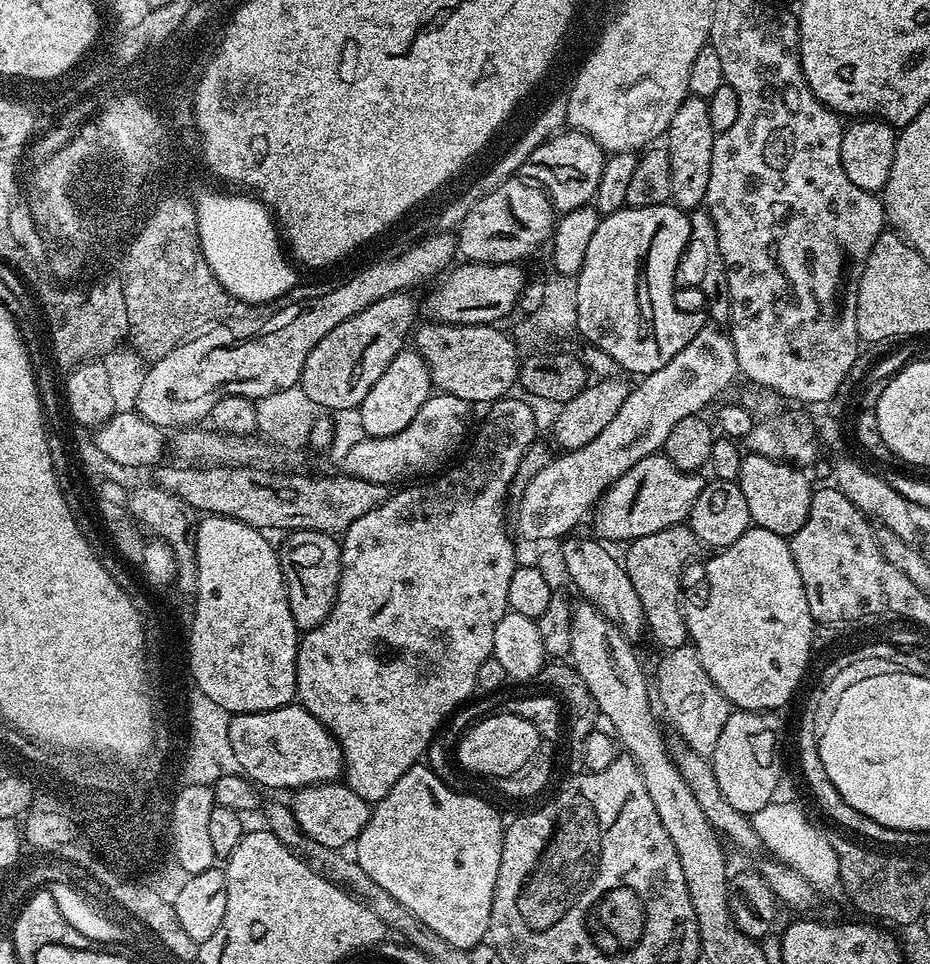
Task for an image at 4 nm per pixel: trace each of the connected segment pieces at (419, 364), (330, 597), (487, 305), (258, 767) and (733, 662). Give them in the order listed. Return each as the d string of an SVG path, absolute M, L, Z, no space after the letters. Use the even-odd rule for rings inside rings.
M415 350L399 352L390 362L390 366L386 366L382 378L374 382L370 394L366 394L366 398L360 403L358 415L360 424L364 427L363 435L389 436L398 434L398 430L406 430L406 426L410 426L410 418L414 418L414 414L422 410L422 406L433 392L432 375L428 373L426 362L419 352Z
M292 530L284 545L279 545L280 569L288 585L290 614L301 633L317 628L330 614L338 594L340 581L340 545L335 535L314 530Z
M457 263L435 281L436 288L429 290L424 304L422 300L422 312L424 308L425 314L428 315L425 317L437 324L496 324L503 316L517 311L526 283L526 277L520 267L519 263Z
M296 702L265 712L241 712L233 715L229 722L229 740L241 773L261 789L295 790L308 788L312 784L326 784L335 781L341 775L344 767L344 756L340 752L340 743L334 739L325 724L318 722L314 714L310 714Z
M750 526L738 542L709 556L712 557L704 568L704 580L708 583L704 604L684 608L688 639L698 650L706 674L710 674L714 686L722 690L729 704L745 712L780 710L776 708L782 707L795 694L808 668L808 658L813 655L814 621L810 606L806 606L806 590L802 578L798 578L798 566L794 566L788 540L765 528Z

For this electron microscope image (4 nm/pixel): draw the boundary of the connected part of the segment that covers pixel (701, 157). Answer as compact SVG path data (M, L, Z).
M689 95L678 106L666 133L666 151L670 158L671 203L685 210L696 210L704 204L706 186L710 186L710 162L718 133L710 126L708 101Z

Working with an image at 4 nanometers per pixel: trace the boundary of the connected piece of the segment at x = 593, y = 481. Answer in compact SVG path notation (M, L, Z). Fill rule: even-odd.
M705 326L662 370L654 370L649 376L643 377L639 381L637 388L633 387L628 393L626 402L622 402L622 410L610 418L610 426L598 434L586 446L574 448L560 454L560 457L549 459L548 464L534 475L530 487L530 497L519 501L520 517L516 520L516 528L528 540L556 540L567 537L573 531L572 528L584 515L591 513L595 509L601 496L607 492L608 487L630 466L642 462L642 458L655 456L663 449L666 438L670 435L670 430L674 430L677 422L682 422L682 418L703 413L704 407L715 398L719 392L724 392L732 384L732 379L738 376L736 366L736 351L732 345L732 337L723 327Z

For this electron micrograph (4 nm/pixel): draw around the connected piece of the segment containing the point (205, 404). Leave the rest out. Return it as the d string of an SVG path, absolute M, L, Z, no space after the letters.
M437 231L431 235L425 240L418 241L413 248L408 248L405 252L390 257L389 260L380 260L377 264L362 269L357 276L350 277L345 284L340 284L337 288L330 289L329 292L321 291L315 298L301 299L299 301L301 304L286 305L280 312L280 325L277 328L268 328L265 332L260 332L257 336L252 336L249 340L234 345L233 348L223 348L215 340L215 335L209 334L194 338L190 342L170 350L170 354L166 354L166 358L155 361L145 371L142 390L138 393L134 407L135 411L139 412L142 418L146 418L146 422L150 422L154 426L165 430L181 430L199 425L202 422L199 420L207 421L211 417L214 406L223 396L244 396L247 400L255 402L263 396L274 394L275 391L299 385L302 366L306 366L306 358L310 354L310 350L314 350L314 346L318 346L318 342L322 342L322 338L326 338L326 334L330 334L330 330L334 330L334 326L338 326L338 322L346 322L346 318L366 310L366 306L370 306L390 294L408 292L415 284L420 284L423 280L430 279L429 281L431 281L433 278L439 277L457 259L458 240L451 231Z

